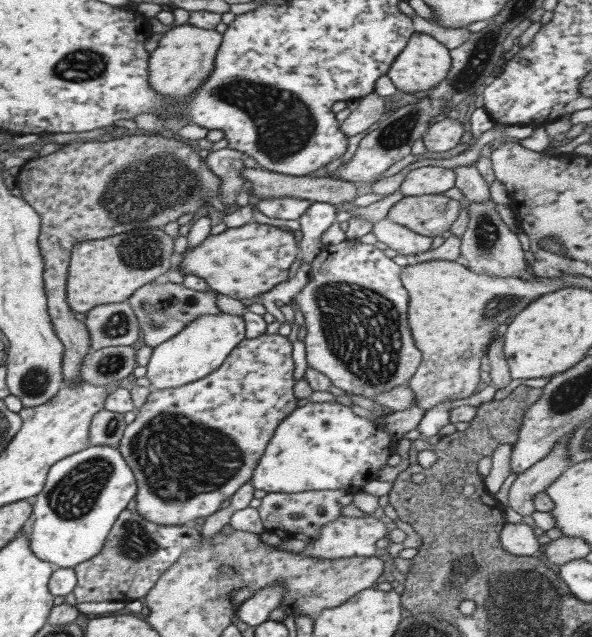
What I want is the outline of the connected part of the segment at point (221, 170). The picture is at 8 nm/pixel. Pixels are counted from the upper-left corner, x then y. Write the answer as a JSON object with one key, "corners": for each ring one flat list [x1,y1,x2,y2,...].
{"corners":[[228,147,208,151,205,157,205,165,220,177,219,198,226,210,234,204,234,198,238,196,238,190,243,180,239,177,244,154]]}

